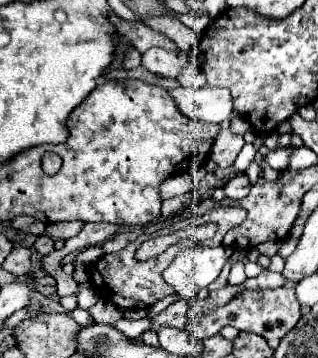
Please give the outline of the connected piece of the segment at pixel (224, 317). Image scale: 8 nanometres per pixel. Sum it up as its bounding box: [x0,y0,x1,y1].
[186,284,300,340]

